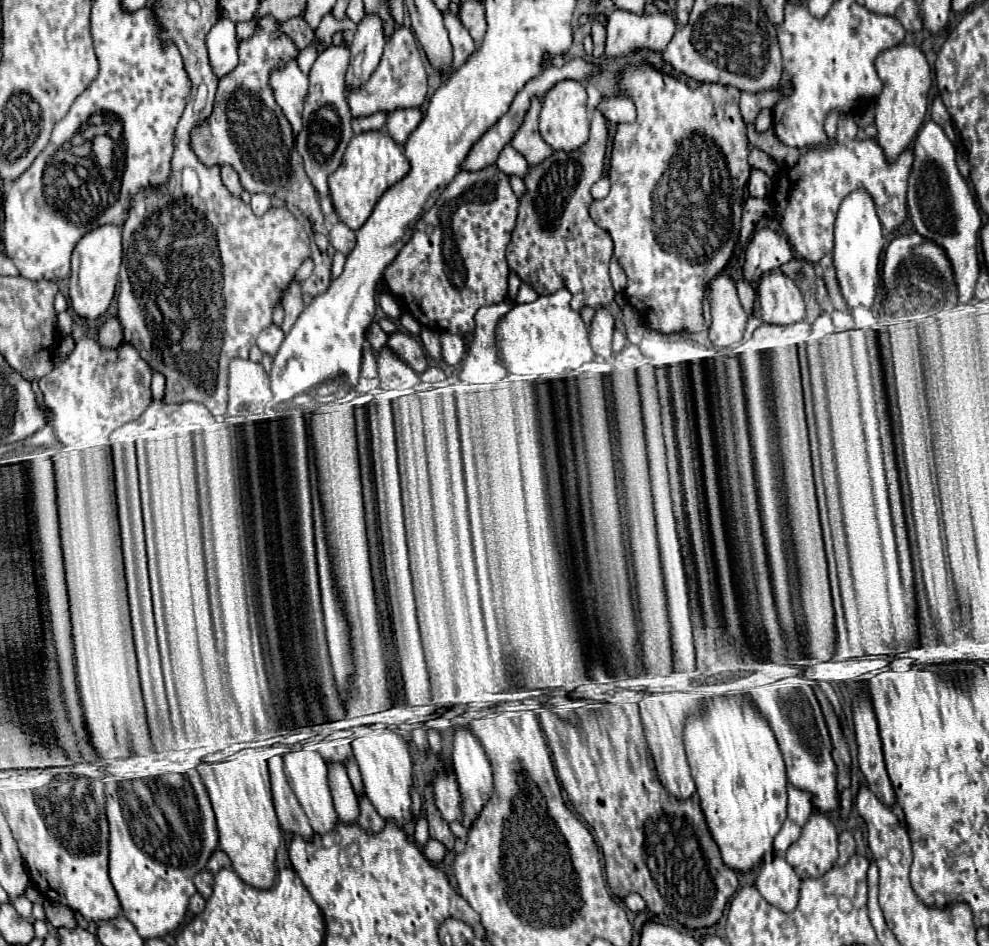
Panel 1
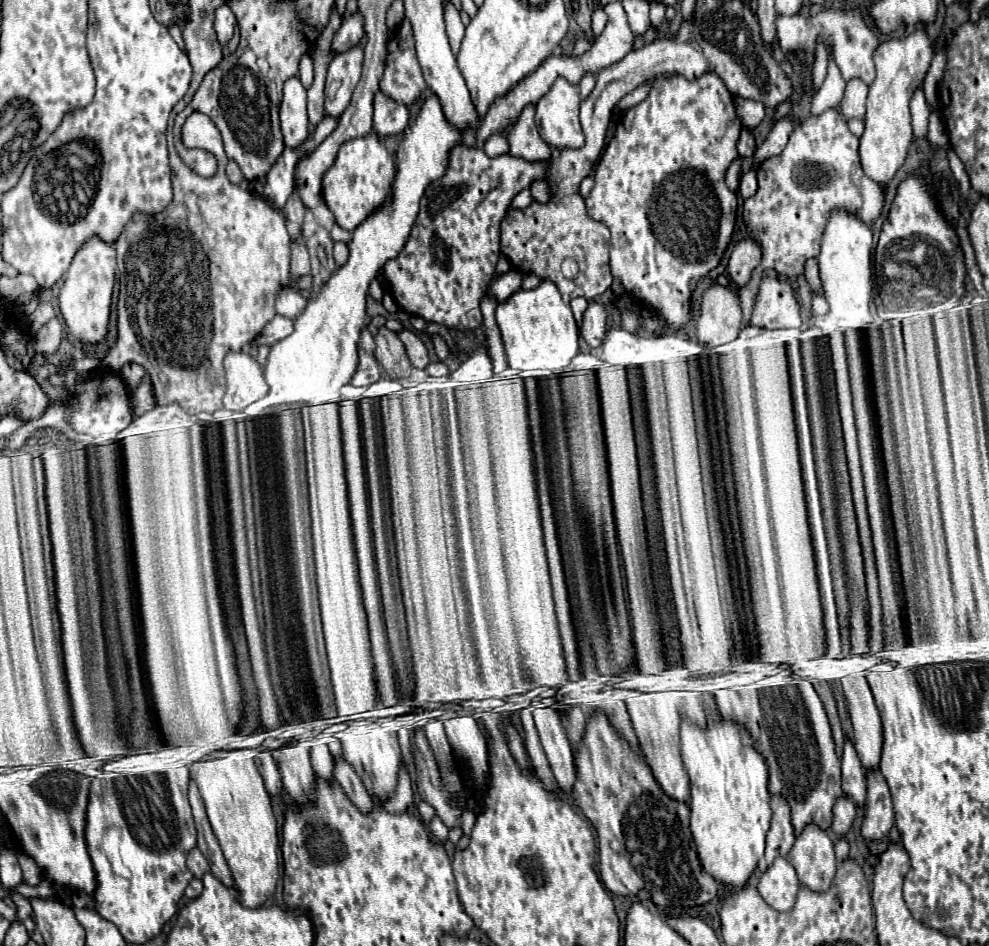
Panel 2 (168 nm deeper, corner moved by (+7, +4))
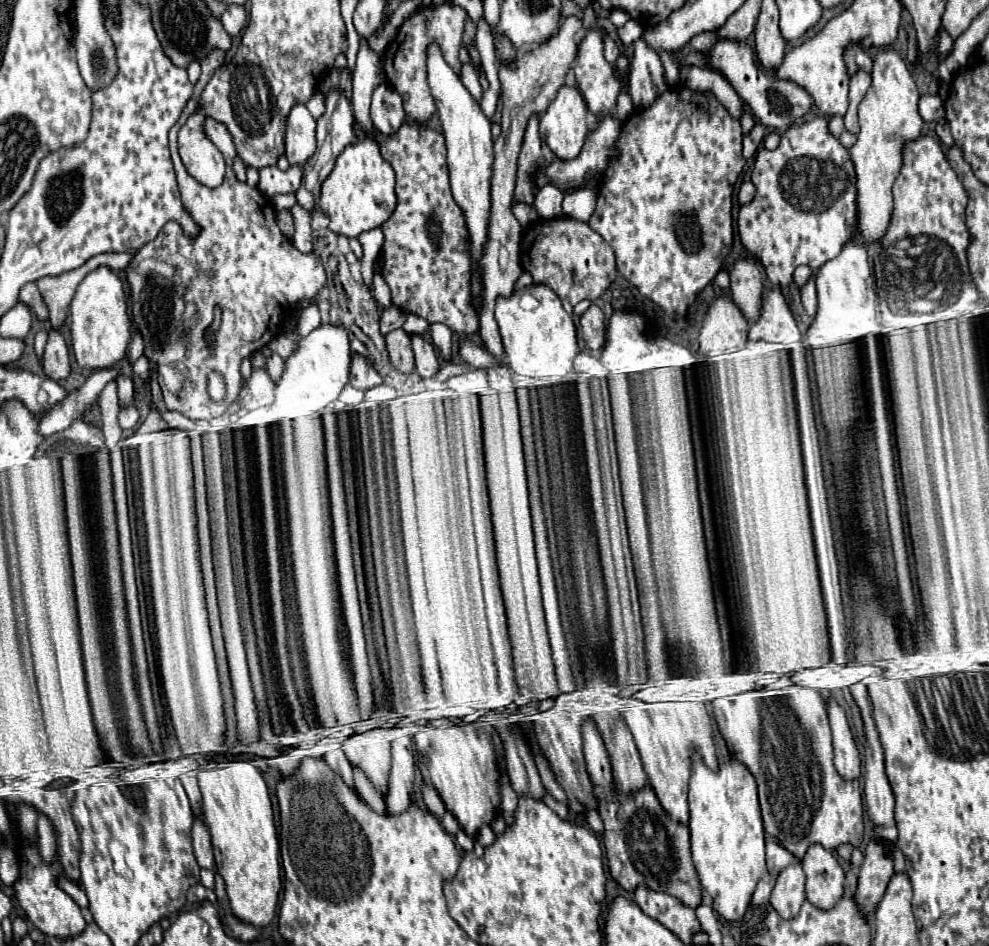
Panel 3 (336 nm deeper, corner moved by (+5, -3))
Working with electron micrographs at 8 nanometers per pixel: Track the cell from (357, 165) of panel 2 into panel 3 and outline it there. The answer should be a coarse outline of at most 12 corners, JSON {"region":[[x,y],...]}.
{"region":[[376,141],[338,155],[322,183],[328,229],[358,237],[396,207]]}

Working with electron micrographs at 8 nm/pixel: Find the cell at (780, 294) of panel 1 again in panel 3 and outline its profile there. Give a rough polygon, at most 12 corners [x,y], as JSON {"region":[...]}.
{"region":[[778,289],[762,303],[750,339],[800,341],[798,325]]}

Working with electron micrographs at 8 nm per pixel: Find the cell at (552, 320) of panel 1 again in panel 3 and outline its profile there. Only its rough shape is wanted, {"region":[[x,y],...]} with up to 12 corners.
{"region":[[546,285],[496,301],[516,375],[572,371],[576,327]]}

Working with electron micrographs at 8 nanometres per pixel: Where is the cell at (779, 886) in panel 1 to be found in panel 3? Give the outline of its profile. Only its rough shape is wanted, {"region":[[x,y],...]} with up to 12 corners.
{"region":[[794,863],[778,875],[770,905],[794,919],[804,899],[804,871]]}

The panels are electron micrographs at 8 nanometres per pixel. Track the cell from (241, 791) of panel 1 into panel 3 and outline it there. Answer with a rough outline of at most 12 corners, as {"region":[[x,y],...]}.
{"region":[[250,761],[198,771],[238,919],[274,919],[280,843]]}

